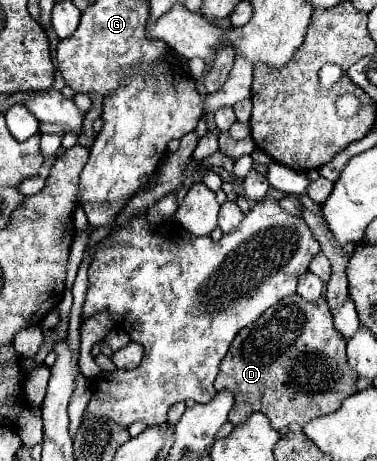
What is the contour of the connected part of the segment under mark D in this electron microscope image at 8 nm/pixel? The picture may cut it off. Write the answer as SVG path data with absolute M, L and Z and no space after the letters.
M290 295L236 335L220 365L216 389L234 393L236 399L230 413L234 425L244 423L258 411L280 431L290 423L306 425L314 417L338 411L342 401L358 391L356 379L352 369L348 369L346 341L332 325L326 299L304 301L300 295Z

